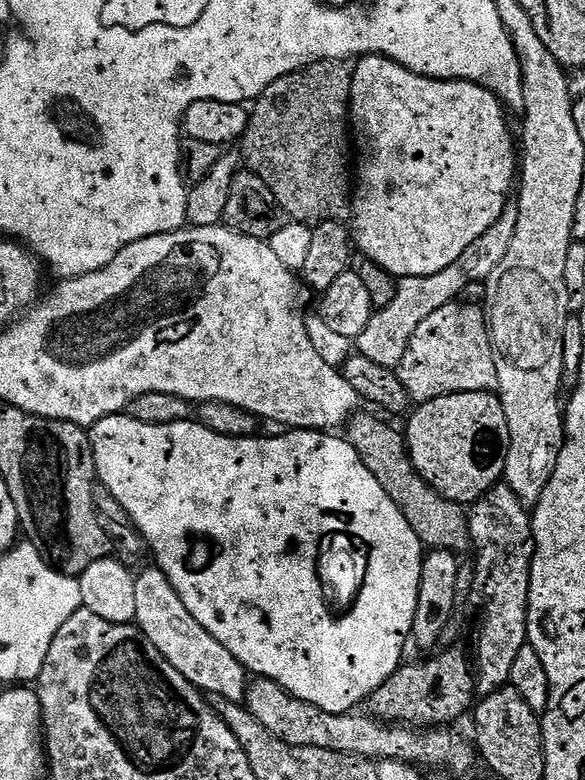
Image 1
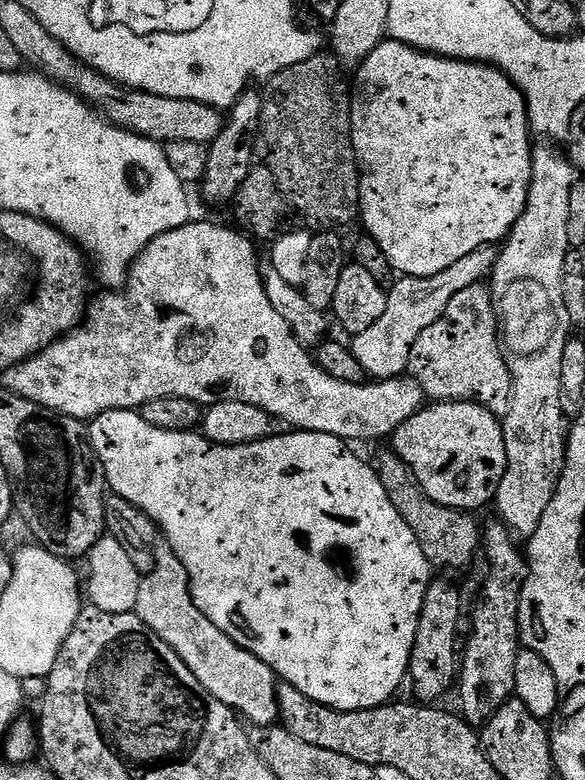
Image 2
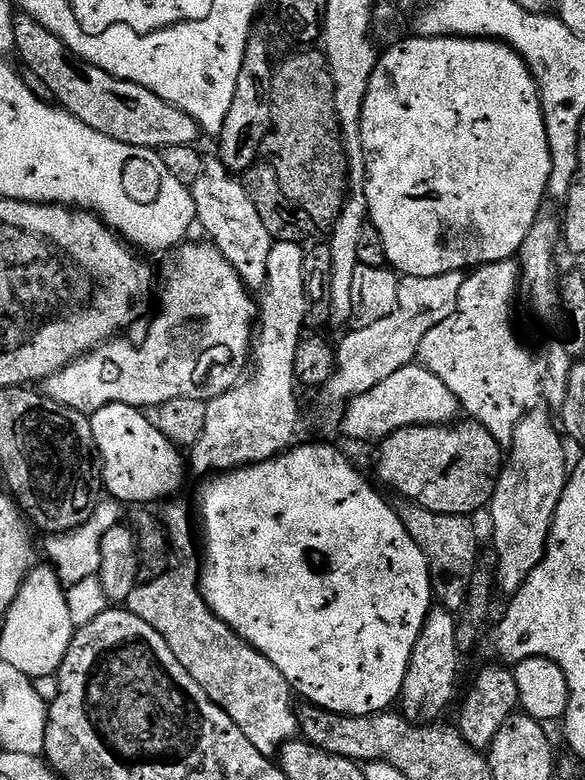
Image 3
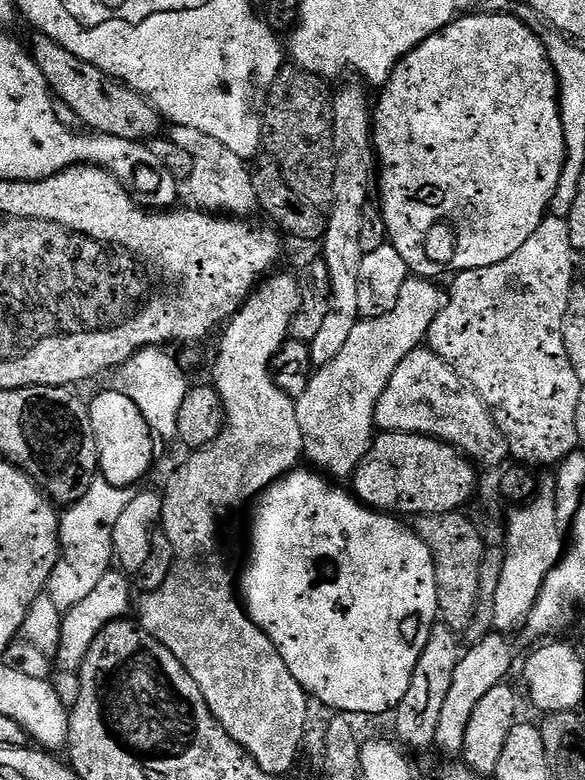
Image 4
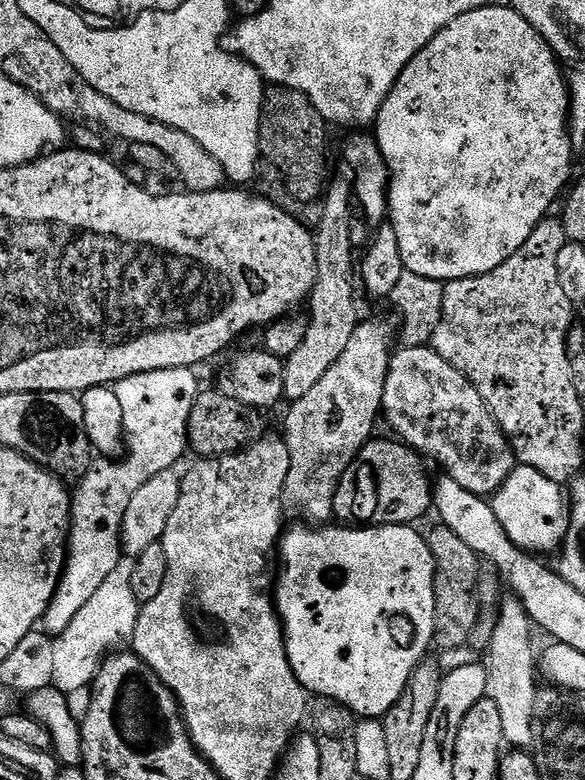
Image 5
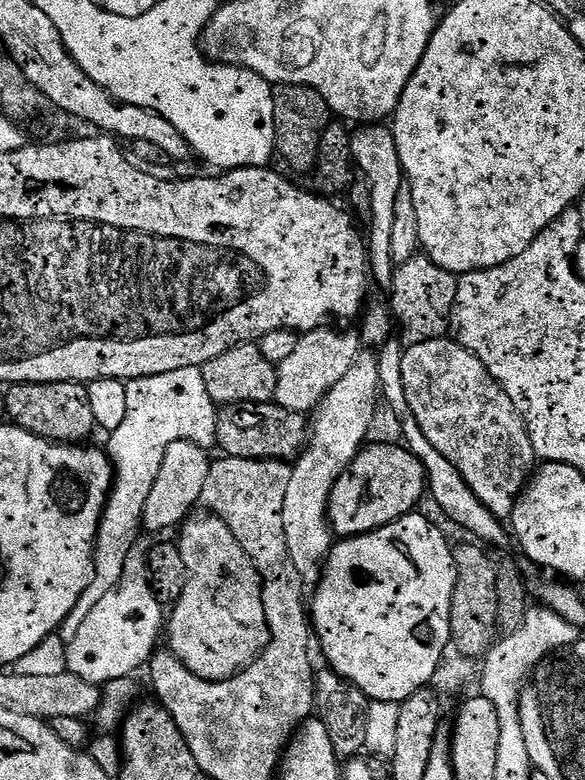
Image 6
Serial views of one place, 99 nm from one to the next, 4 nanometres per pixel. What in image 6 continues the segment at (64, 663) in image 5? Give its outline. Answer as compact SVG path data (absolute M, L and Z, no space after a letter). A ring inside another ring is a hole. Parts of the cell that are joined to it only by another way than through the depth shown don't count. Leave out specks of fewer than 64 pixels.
M139 540L133 546L134 561L124 568L120 583L92 609L86 621L82 622L77 637L67 641L68 671L83 681L102 686L94 721L105 735L113 735L123 725L132 701L138 698L140 688L128 675L151 661L166 620L164 606L153 592L152 573L156 564L151 560L151 549L151 543L146 543L146 540Z

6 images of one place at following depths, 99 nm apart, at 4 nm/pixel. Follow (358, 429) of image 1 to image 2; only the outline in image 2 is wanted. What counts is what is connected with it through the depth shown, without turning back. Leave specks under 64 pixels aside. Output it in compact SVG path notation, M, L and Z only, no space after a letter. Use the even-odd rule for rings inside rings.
M385 450L377 460L374 460L374 467L380 475L382 486L386 486L390 502L394 502L394 510L398 510L406 526L414 530L414 538L418 538L418 546L422 546L422 554L426 554L433 569L464 568L478 556L482 548L482 528L481 525L476 525L475 515L453 508L443 508L434 503L417 486L412 473L391 450Z

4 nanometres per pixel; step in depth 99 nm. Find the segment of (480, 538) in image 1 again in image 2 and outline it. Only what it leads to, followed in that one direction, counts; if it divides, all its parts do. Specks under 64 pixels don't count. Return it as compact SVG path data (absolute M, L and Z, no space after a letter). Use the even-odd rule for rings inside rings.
M495 522L482 532L482 556L488 559L488 572L483 588L474 605L472 629L460 656L458 694L460 715L473 728L487 724L489 718L515 695L515 663L520 651L518 606L528 561L525 553L516 549L517 537L502 522Z

